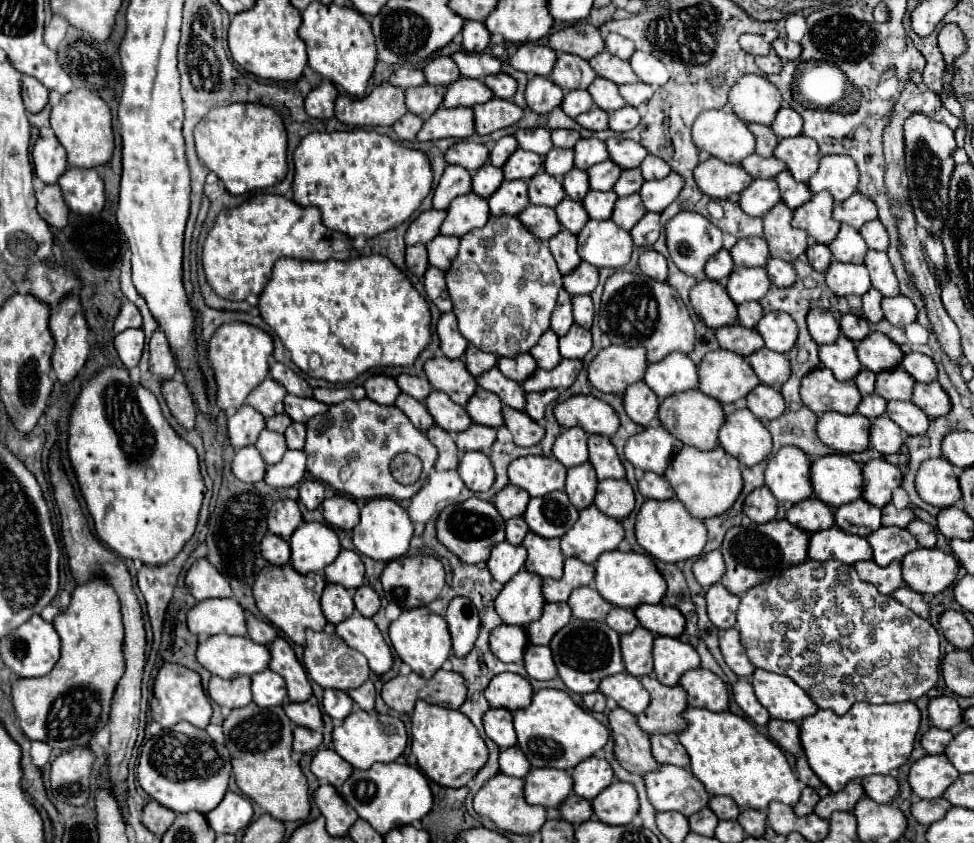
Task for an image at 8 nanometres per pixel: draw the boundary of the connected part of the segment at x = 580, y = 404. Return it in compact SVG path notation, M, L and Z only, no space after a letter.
M572 396L556 404L554 416L562 428L580 426L588 434L612 436L620 428L620 418L614 408L594 396Z

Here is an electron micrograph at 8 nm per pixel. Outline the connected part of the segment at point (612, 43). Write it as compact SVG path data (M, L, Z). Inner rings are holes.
M608 34L604 40L606 40L606 50L610 54L616 54L622 60L630 60L630 56L636 50L634 42L628 40L628 38L624 38L624 36L620 36L620 34Z

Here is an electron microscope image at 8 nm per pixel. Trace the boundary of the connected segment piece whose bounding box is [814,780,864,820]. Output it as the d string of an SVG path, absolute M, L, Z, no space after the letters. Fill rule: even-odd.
M852 780L848 782L848 786L842 790L842 792L836 792L836 794L828 794L826 798L822 798L818 804L816 804L816 810L814 814L818 814L820 818L828 820L832 816L832 812L836 810L854 810L856 802L864 796L864 788L860 786L860 782Z

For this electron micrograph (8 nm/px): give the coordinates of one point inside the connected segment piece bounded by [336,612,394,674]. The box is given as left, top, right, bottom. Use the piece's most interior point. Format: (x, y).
(359, 632)

